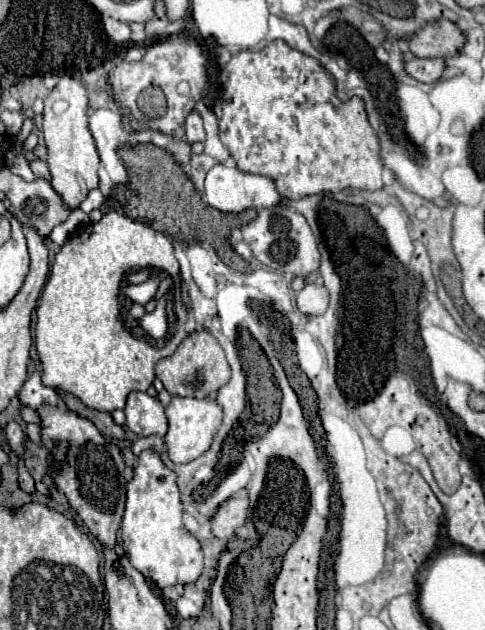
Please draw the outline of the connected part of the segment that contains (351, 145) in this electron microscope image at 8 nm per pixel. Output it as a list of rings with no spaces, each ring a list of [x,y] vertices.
[[[278,39],[268,43],[262,51],[236,53],[220,71],[220,83],[220,141],[228,147],[240,171],[270,177],[282,197],[290,201],[316,193],[338,193],[342,189],[376,191],[382,187],[384,161],[380,155],[380,139],[368,121],[364,101],[362,97],[342,101],[338,97],[336,79],[318,59]]]

